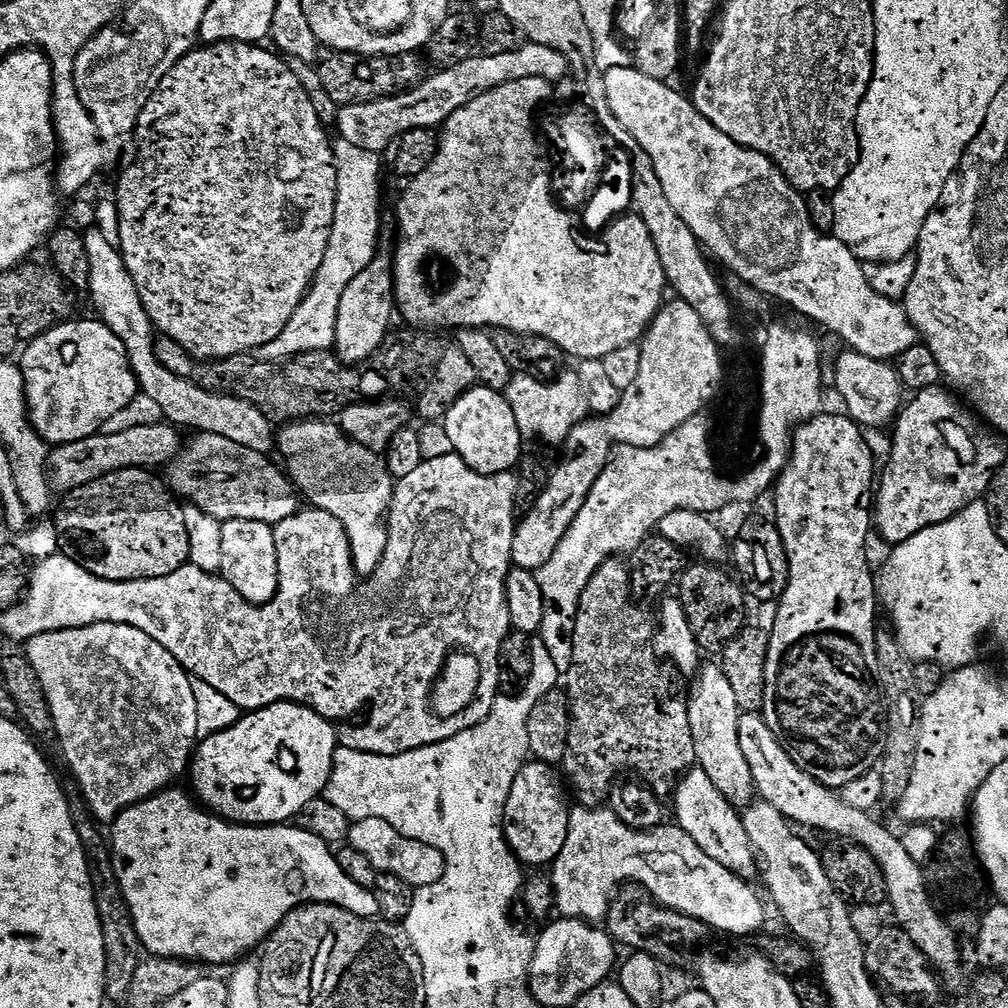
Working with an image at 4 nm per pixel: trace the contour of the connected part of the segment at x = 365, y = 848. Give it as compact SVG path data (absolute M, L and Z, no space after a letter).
M382 818L355 821L348 832L347 843L352 844L354 851L361 852L377 868L377 873L402 878L411 884L413 889L424 889L444 876L445 853L435 843L424 843L404 837L395 826Z

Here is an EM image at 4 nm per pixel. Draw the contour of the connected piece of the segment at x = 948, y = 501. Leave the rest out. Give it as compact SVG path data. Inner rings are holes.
M937 386L935 388L917 391L915 393L916 401L914 401L912 405L909 403L907 407L903 409L902 415L898 420L900 429L896 432L896 445L892 448L892 461L889 462L888 469L886 469L885 472L883 469L882 475L878 480L878 495L874 500L874 524L878 529L878 532L881 532L881 534L889 540L889 545L892 546L900 544L904 540L908 540L914 534L918 534L930 526L951 520L953 516L957 516L958 513L968 507L969 504L977 503L977 501L983 497L980 495L982 495L983 492L985 495L985 493L991 489L992 481L995 480L997 472L999 472L1003 464L1006 463L1006 456L1004 456L1004 444L1002 441L996 440L1000 439L998 438L997 433L993 431L993 429L989 427L983 419L977 418L967 407L964 409L950 393L943 392L942 389L943 387Z

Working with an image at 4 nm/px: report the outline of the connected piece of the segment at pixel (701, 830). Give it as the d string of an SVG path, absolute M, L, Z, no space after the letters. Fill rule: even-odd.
M691 769L679 781L675 796L677 825L686 830L698 842L699 848L706 851L710 858L714 858L716 862L721 862L733 870L744 870L740 868L756 860L756 854L748 840L741 813L705 770Z

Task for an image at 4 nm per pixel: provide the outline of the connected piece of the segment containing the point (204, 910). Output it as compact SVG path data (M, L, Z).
M165 790L156 793L155 796L127 808L116 817L112 828L112 848L116 851L118 859L124 863L124 880L122 879L122 891L124 900L128 904L128 911L132 914L132 925L136 927L136 933L141 945L153 957L168 957L174 960L197 961L205 966L212 964L228 964L239 961L251 948L256 948L265 943L276 931L278 925L286 917L299 908L302 904L333 904L336 908L345 908L347 912L353 912L359 916L376 918L381 915L380 897L375 891L363 888L342 865L336 861L333 849L322 838L310 834L304 828L293 826L291 823L274 824L271 826L253 826L251 824L238 824L217 815L207 807L195 804L184 792L172 792Z

